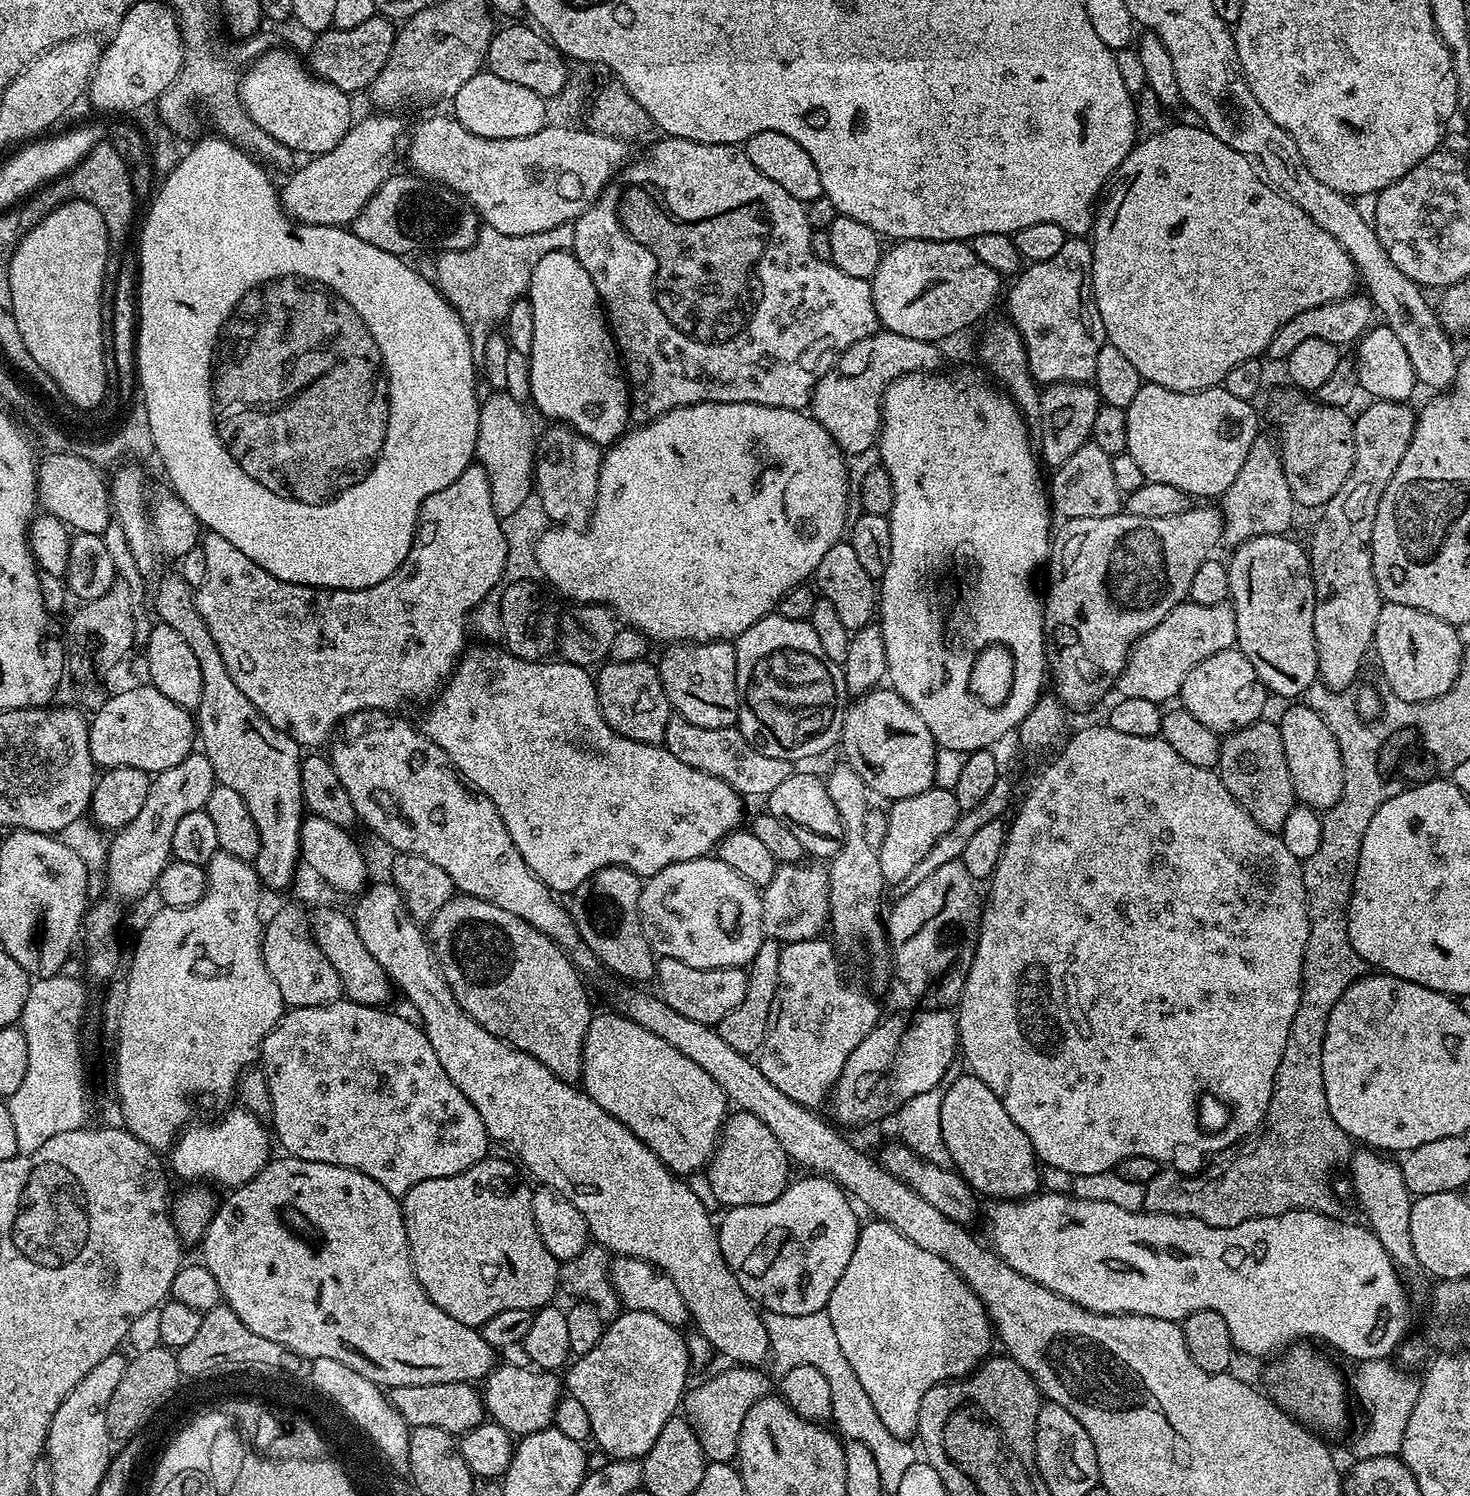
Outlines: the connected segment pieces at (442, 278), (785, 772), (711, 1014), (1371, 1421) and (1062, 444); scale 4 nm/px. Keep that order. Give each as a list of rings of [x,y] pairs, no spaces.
[[[483,225],[471,246],[458,251],[446,251],[437,257],[437,288],[462,318],[470,338],[471,357],[476,365],[484,363],[486,338],[490,332],[507,319],[513,303],[527,293],[530,274],[538,260],[552,251],[571,251],[573,242],[571,225],[534,235],[501,234],[493,227]]]
[[[675,714],[670,716],[666,724],[662,746],[670,750],[674,758],[686,762],[686,766],[694,766],[694,770],[702,770],[714,778],[722,778],[722,782],[726,782],[744,798],[766,798],[779,784],[786,782],[786,778],[790,778],[794,771],[793,761],[770,758],[750,746],[739,727],[703,728],[694,726],[694,722],[686,722],[686,718]]]
[[[659,957],[656,962],[654,984],[657,984],[658,995],[673,1010],[678,1010],[682,1018],[690,1018],[693,1022],[702,1022],[709,1026],[719,1026],[722,1018],[735,1010],[746,998],[748,973],[744,968],[699,968],[686,966],[686,962],[678,962],[678,958]]]
[[[1391,1359],[1362,1360],[1355,1365],[1356,1373],[1350,1376],[1350,1388],[1360,1399],[1364,1407],[1364,1429],[1356,1436],[1352,1444],[1353,1457],[1356,1460],[1382,1458],[1397,1455],[1398,1445],[1402,1442],[1402,1434],[1406,1430],[1406,1422],[1410,1422],[1410,1410],[1414,1410],[1414,1402],[1418,1402],[1420,1380],[1412,1377],[1411,1371],[1392,1365]]]
[[[1081,382],[1079,384],[1050,384],[1041,391],[1038,456],[1047,467],[1049,464],[1049,469],[1055,470],[1060,468],[1062,462],[1066,462],[1066,458],[1070,458],[1070,454],[1074,454],[1074,450],[1078,450],[1082,445],[1091,441],[1092,431],[1094,430],[1094,418],[1098,414],[1101,403],[1101,398],[1096,392],[1095,387],[1088,382]]]

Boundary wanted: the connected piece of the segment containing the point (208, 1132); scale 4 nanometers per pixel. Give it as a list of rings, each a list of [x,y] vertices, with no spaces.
[[[236,1106],[236,1109],[228,1111],[218,1122],[187,1127],[176,1137],[176,1142],[170,1149],[171,1171],[173,1173],[176,1171],[182,1179],[188,1180],[184,1182],[221,1184],[224,1190],[238,1188],[250,1182],[270,1159],[268,1153],[270,1132],[267,1127],[264,1129],[260,1124],[263,1124],[261,1117]]]

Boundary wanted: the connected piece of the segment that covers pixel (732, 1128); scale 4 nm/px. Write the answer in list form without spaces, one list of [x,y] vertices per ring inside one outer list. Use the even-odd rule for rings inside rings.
[[[733,1111],[725,1120],[720,1133],[720,1143],[716,1146],[716,1153],[706,1165],[708,1172],[708,1188],[718,1203],[724,1204],[725,1209],[737,1208],[738,1206],[762,1206],[766,1202],[774,1202],[788,1189],[790,1183],[790,1161],[786,1150],[782,1148],[778,1138],[774,1136],[770,1126],[762,1122],[762,1118],[754,1118],[749,1112]]]

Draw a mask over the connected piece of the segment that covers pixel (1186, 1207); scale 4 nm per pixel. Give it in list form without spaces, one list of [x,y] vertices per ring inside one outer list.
[[[1346,794],[1334,807],[1327,809],[1322,816],[1322,846],[1310,858],[1303,861],[1304,885],[1308,899],[1308,920],[1310,934],[1304,951],[1300,1001],[1290,1026],[1290,1038],[1286,1038],[1286,1050],[1282,1050],[1282,1062],[1278,1062],[1278,1074],[1274,1078],[1274,1090],[1270,1098],[1264,1123],[1255,1137],[1256,1145],[1252,1156],[1236,1156],[1225,1164],[1209,1163],[1199,1174],[1181,1174],[1168,1166],[1158,1170],[1154,1178],[1144,1185],[1144,1208],[1149,1212],[1174,1214],[1176,1216],[1196,1216],[1202,1222],[1219,1228],[1238,1226],[1238,1222],[1250,1222],[1250,1218],[1277,1216],[1308,1208],[1311,1212],[1321,1212],[1327,1216],[1339,1217],[1341,1197],[1336,1195],[1332,1167],[1339,1162],[1340,1156],[1347,1157],[1350,1152],[1350,1137],[1334,1122],[1326,1106],[1326,1094],[1322,1082],[1322,1042],[1326,1038],[1326,1022],[1334,1002],[1352,983],[1365,975],[1364,959],[1350,946],[1348,933],[1348,903],[1352,897],[1354,874],[1358,870],[1358,854],[1362,850],[1362,838],[1370,818],[1378,810],[1380,800],[1361,800],[1358,796]]]

